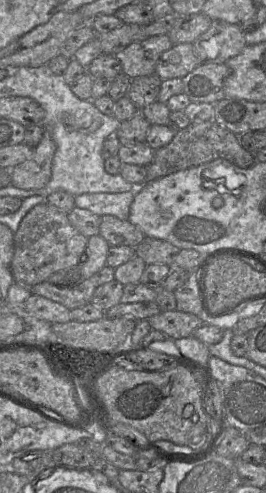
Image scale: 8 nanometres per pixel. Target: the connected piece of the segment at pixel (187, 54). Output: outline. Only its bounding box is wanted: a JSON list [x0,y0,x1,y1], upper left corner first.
[156,43,200,80]

